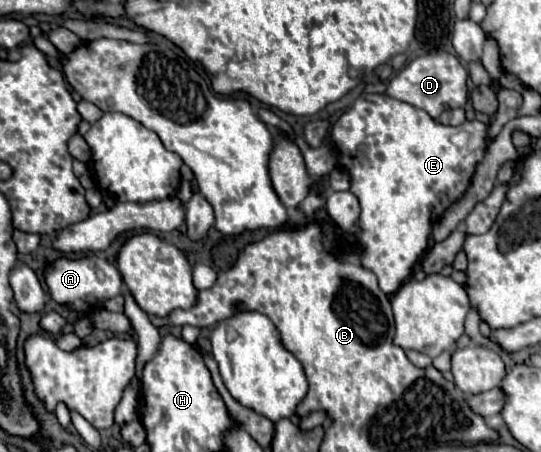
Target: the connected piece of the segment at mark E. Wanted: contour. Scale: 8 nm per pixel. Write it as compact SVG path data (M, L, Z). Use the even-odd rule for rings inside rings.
M362 93L362 95L354 101L354 105L352 105L350 109L346 109L346 111L340 115L340 119L336 121L336 125L332 127L332 139L334 139L334 143L336 143L336 147L338 147L338 153L340 153L340 165L346 167L346 171L348 171L350 177L352 177L352 187L350 187L350 191L358 197L360 207L362 207L362 213L360 213L360 231L362 231L362 233L358 235L358 239L360 239L358 243L362 245L362 265L364 265L366 269L370 269L370 271L378 277L380 289L382 289L386 295L392 295L392 293L410 277L414 265L416 265L418 259L422 257L422 251L426 251L428 241L430 241L430 233L432 233L432 221L436 221L454 201L458 201L458 199L466 193L466 189L468 189L468 185L470 185L470 179L472 179L472 175L474 175L474 169L476 169L476 165L482 161L484 151L486 151L486 147L488 147L488 127L486 127L484 123L480 123L480 121L466 121L466 123L462 123L462 125L458 125L458 127L446 127L446 125L438 123L436 119L432 119L430 115L426 115L426 111L416 109L416 107L412 107L412 105L408 105L408 103L402 103L402 101L390 99L390 97L386 97L386 95L378 95L378 93Z

